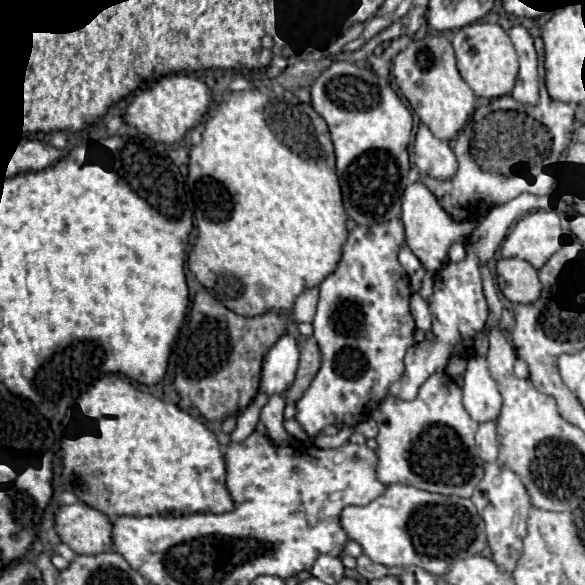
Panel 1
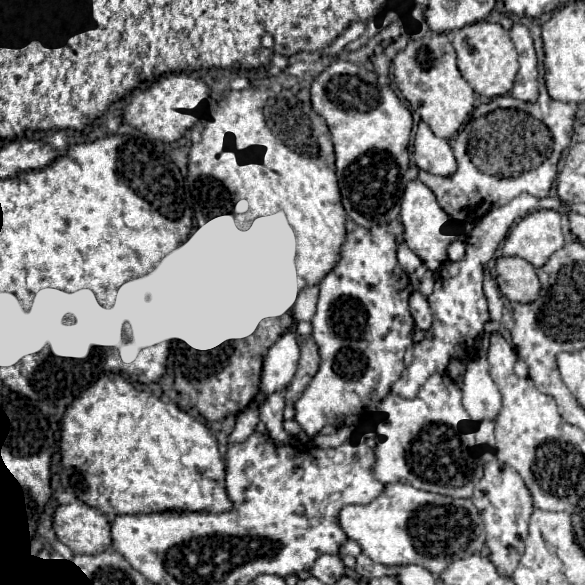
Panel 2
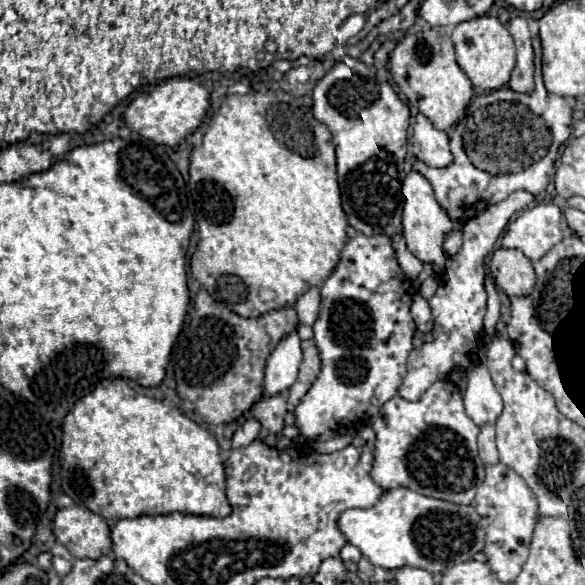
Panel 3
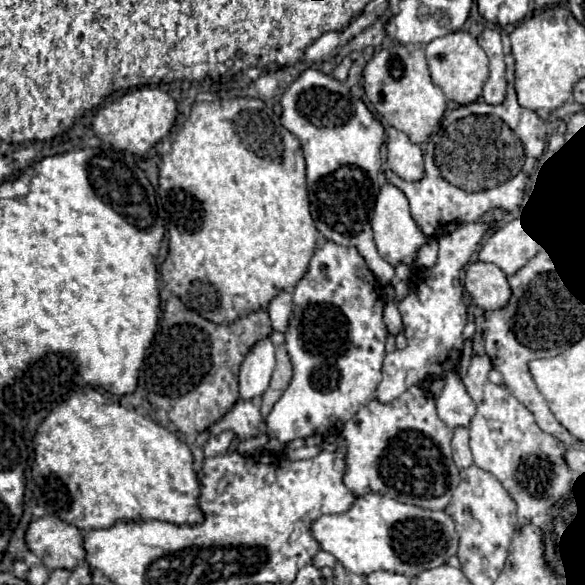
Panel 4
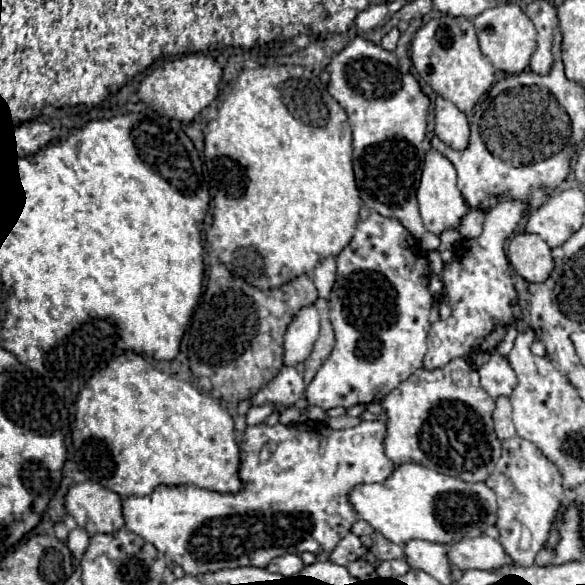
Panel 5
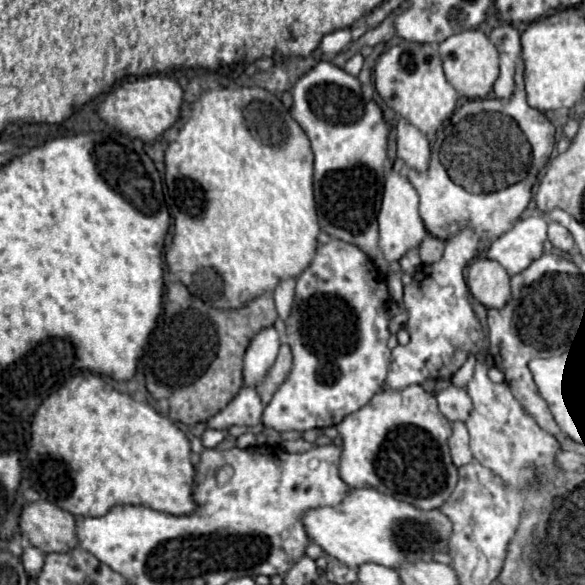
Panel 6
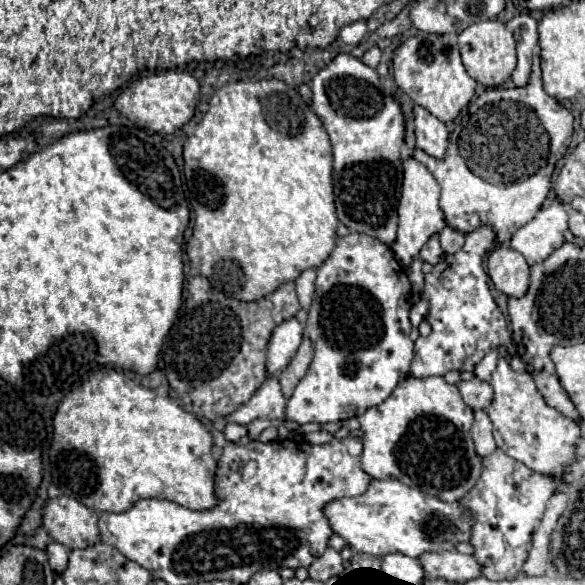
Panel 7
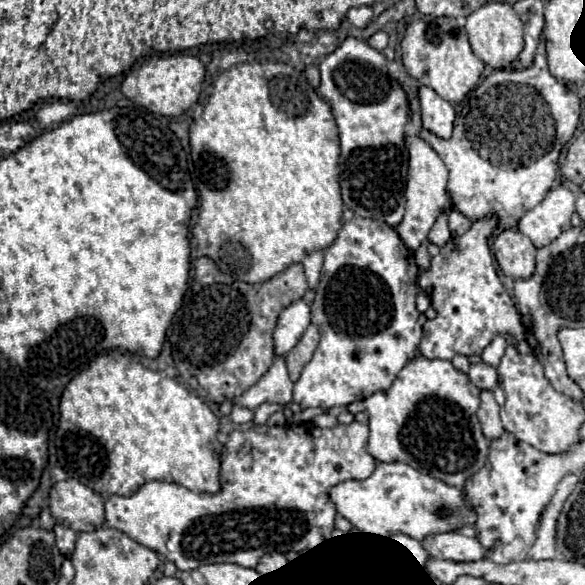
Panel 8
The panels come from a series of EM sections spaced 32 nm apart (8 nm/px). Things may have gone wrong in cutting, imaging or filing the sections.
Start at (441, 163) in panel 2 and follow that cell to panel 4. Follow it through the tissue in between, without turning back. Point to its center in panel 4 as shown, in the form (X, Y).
(406, 159)

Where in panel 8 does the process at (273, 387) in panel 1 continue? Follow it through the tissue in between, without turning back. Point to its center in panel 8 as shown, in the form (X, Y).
(292, 322)

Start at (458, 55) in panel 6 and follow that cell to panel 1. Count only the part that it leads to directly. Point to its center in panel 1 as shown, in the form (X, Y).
(486, 57)

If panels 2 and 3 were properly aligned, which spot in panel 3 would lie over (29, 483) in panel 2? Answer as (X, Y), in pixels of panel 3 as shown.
(31, 488)

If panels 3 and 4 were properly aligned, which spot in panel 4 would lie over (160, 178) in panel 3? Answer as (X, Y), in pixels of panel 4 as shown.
(130, 188)

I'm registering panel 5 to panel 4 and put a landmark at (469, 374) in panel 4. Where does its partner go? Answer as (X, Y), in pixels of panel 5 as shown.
(513, 346)

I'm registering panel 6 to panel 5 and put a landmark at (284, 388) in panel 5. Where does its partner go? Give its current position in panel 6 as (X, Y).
(242, 411)

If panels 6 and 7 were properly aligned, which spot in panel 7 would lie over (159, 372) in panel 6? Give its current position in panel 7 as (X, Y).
(181, 367)

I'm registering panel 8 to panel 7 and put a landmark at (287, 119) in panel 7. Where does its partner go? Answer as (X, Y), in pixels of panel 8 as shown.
(294, 103)

